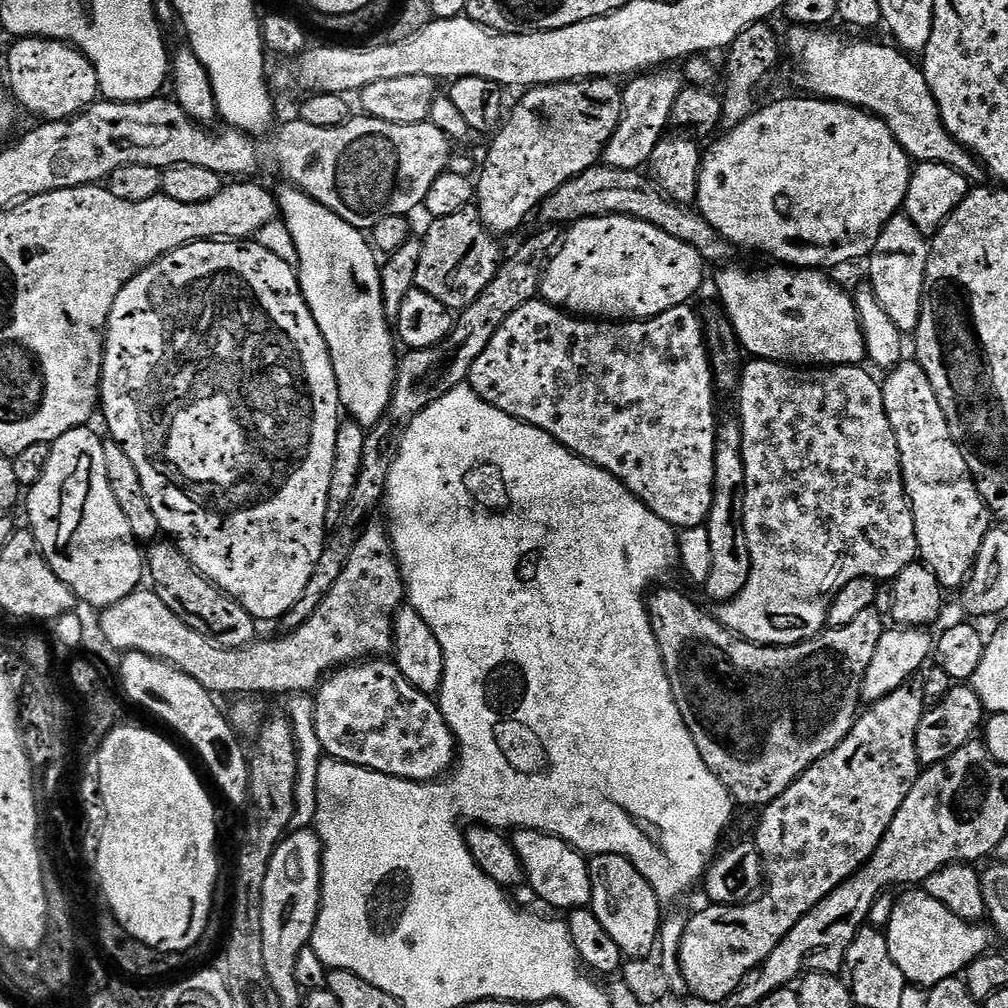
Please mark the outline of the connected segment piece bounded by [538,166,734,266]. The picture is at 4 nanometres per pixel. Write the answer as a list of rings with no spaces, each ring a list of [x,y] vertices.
[[[607,166],[588,168],[582,174],[570,178],[570,182],[558,186],[554,194],[547,196],[540,204],[538,216],[548,226],[571,226],[577,220],[595,216],[638,218],[642,222],[650,222],[650,226],[658,226],[658,230],[666,230],[670,238],[678,238],[678,242],[694,246],[694,250],[698,250],[698,254],[709,265],[720,266],[731,261],[728,259],[734,252],[728,239],[718,234],[718,230],[714,230],[714,226],[710,226],[710,222],[706,222],[706,218],[699,211],[674,202],[653,182],[651,176],[640,170],[618,170]]]

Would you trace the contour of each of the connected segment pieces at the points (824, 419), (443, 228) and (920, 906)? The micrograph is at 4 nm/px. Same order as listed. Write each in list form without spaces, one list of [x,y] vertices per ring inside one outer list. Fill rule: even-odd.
[[[749,359],[743,365],[738,393],[740,392],[740,429],[742,430],[742,458],[746,470],[746,494],[744,495],[744,525],[746,542],[750,546],[750,578],[746,586],[734,597],[715,609],[714,615],[723,628],[741,636],[751,644],[783,646],[801,644],[825,631],[832,600],[854,578],[866,578],[877,582],[891,582],[898,573],[906,570],[918,556],[918,538],[914,526],[912,504],[904,489],[904,475],[900,465],[898,442],[890,426],[890,418],[884,405],[884,389],[864,366],[793,366],[779,360]]]
[[[475,206],[458,210],[458,214],[437,216],[431,223],[428,233],[422,236],[416,287],[430,294],[430,298],[438,298],[447,308],[469,308],[498,274],[502,263],[501,241],[488,231],[480,217],[480,209]]]
[[[908,890],[905,892],[908,893],[897,899],[894,914],[890,918],[886,929],[888,945],[890,946],[890,958],[894,958],[894,962],[898,970],[904,975],[905,981],[912,983],[913,980],[916,984],[931,986],[943,980],[959,977],[970,962],[974,962],[978,957],[989,951],[990,945],[988,943],[991,942],[993,933],[987,927],[985,927],[986,929],[980,928],[984,926],[950,914],[950,910],[946,910],[946,906],[942,906],[942,902],[930,898],[930,894],[926,894],[923,890]]]

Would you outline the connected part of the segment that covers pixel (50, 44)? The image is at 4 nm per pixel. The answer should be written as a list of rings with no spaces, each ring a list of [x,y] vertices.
[[[26,36],[15,41],[16,45],[8,52],[8,84],[12,87],[11,99],[15,101],[17,105],[21,104],[28,112],[33,112],[36,116],[41,116],[41,121],[47,122],[50,120],[71,120],[73,116],[80,115],[92,104],[97,103],[101,99],[100,83],[98,82],[98,74],[94,70],[94,66],[90,62],[90,58],[86,58],[80,53],[77,48],[73,48],[71,44],[64,44],[61,40],[47,40],[41,36]]]

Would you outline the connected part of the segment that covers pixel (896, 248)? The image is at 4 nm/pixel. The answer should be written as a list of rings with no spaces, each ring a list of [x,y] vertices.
[[[897,214],[890,218],[890,222],[886,222],[871,256],[866,260],[867,279],[871,283],[872,293],[878,298],[882,310],[890,314],[890,322],[894,322],[902,334],[915,333],[920,321],[929,247],[925,233],[920,232],[914,222],[910,222],[908,215]]]

